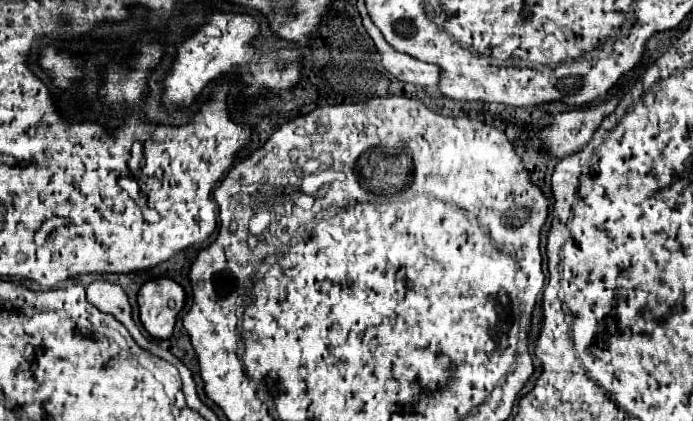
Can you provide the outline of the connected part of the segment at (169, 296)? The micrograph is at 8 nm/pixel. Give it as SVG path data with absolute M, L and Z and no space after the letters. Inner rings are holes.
M173 279L147 281L139 291L139 317L145 331L155 339L169 339L185 307L185 297L185 289Z

